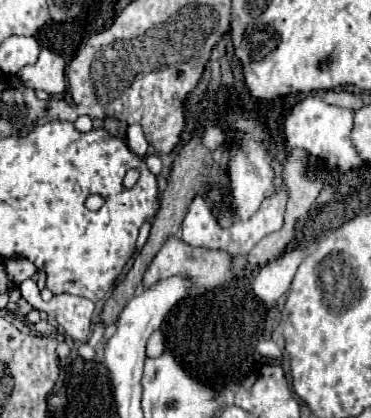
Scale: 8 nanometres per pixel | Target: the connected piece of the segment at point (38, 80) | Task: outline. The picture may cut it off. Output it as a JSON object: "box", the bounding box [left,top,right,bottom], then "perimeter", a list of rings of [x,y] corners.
{"box":[17,48,65,94],"perimeter":[[[43,48],[39,60],[35,64],[23,66],[17,76],[33,90],[61,94],[65,90],[65,60],[59,54]]]}

